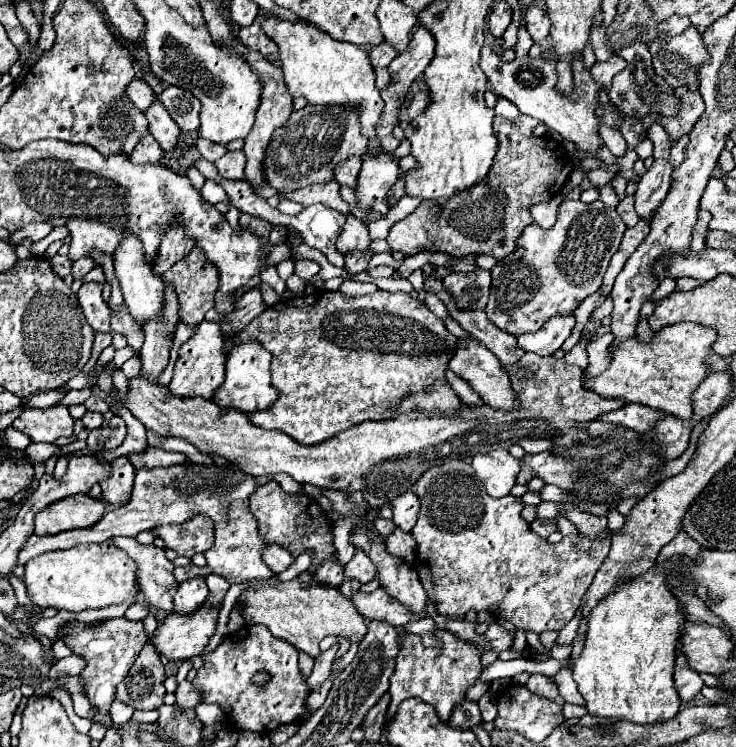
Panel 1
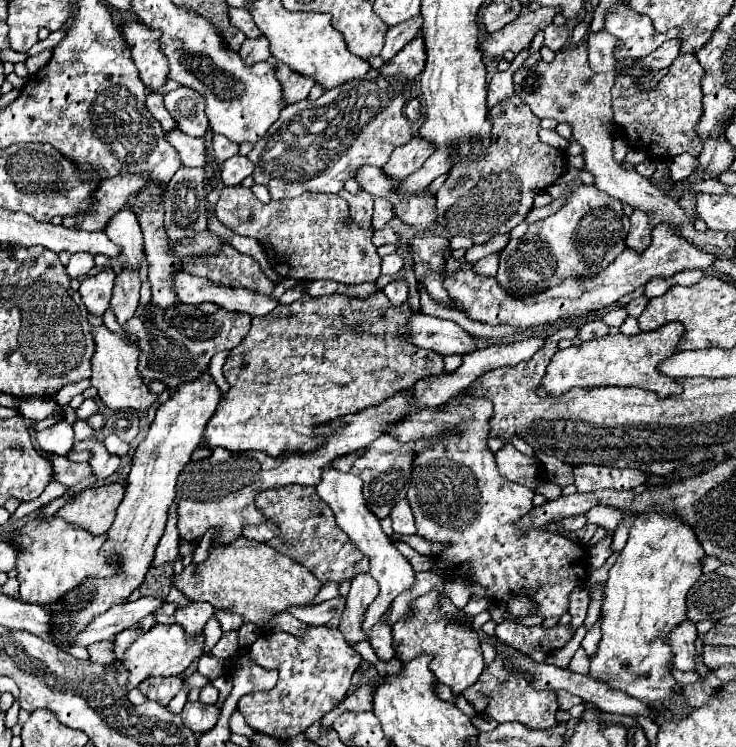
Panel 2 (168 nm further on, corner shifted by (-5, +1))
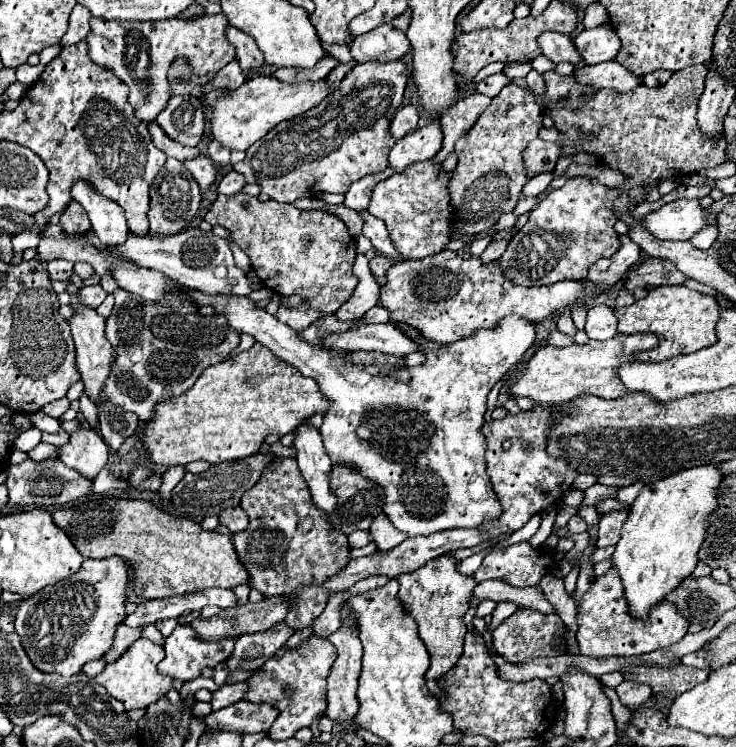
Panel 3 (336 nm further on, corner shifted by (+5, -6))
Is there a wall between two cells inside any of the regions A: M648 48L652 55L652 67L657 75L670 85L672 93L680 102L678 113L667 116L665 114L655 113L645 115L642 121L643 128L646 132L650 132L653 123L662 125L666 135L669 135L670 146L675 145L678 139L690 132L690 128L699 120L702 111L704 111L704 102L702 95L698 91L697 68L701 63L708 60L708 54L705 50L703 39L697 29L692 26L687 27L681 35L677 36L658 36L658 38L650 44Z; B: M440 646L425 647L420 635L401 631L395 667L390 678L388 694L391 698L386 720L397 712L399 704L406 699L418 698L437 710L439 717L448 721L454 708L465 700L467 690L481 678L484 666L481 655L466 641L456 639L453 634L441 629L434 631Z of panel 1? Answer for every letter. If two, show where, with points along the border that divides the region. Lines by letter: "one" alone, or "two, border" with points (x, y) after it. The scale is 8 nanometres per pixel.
A: two, border (671, 87), (685, 84), (691, 89), (697, 90)
B: one

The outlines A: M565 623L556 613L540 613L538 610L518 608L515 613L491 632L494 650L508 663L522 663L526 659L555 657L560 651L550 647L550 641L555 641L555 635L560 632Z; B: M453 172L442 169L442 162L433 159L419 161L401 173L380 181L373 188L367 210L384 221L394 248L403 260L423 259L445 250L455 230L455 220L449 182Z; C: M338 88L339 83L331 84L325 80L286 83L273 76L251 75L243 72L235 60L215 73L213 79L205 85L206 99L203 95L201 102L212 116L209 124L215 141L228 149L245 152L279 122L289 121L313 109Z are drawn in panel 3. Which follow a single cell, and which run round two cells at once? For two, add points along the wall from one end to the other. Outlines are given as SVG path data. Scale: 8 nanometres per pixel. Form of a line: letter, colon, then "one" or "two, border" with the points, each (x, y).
A: one
B: one
C: two, border (250, 74), (237, 88), (213, 88), (206, 91)

